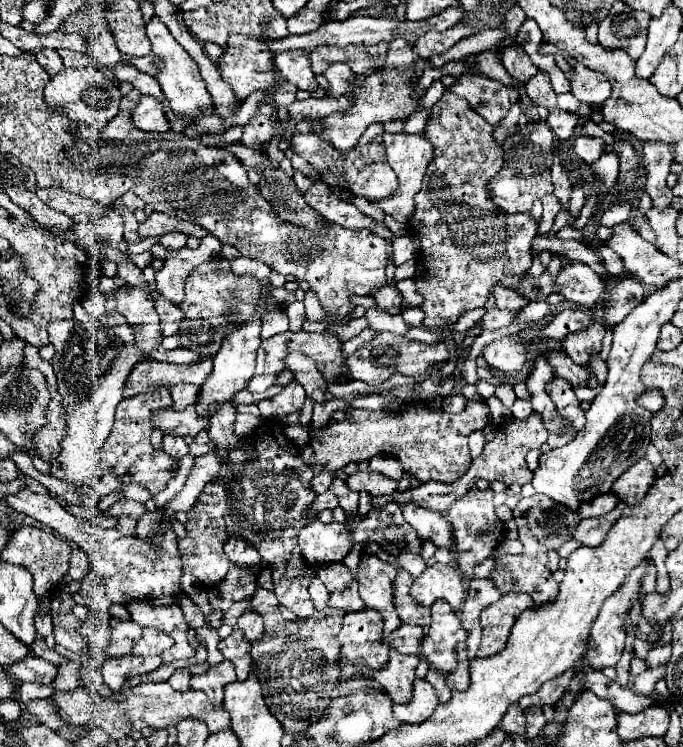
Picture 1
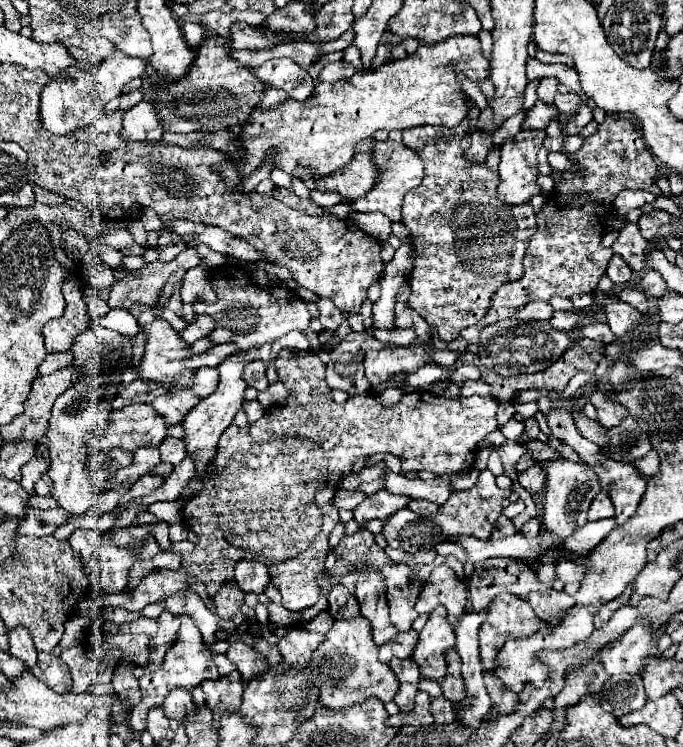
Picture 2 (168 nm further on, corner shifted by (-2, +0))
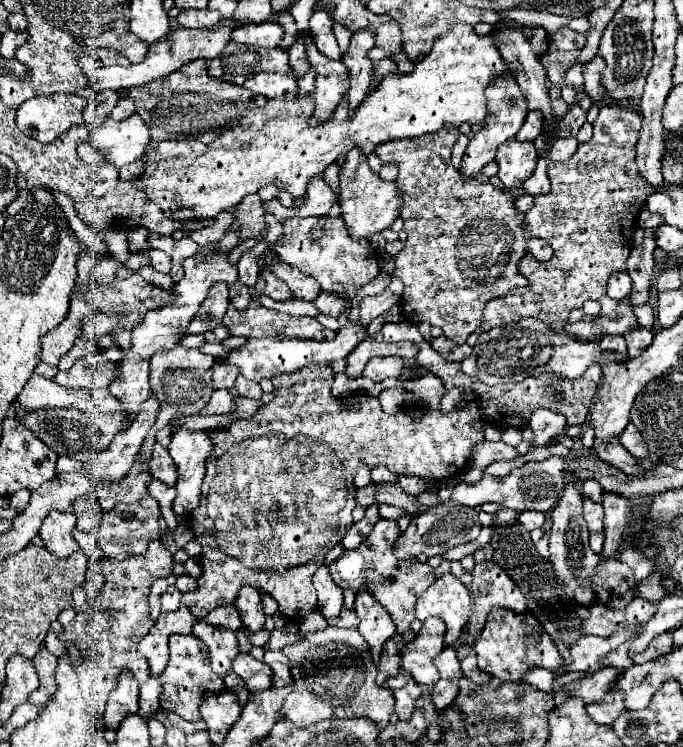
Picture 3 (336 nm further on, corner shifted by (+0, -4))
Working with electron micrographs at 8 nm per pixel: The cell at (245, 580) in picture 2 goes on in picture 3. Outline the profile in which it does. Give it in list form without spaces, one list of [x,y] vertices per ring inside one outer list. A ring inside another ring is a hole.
[[[243,586],[239,592],[239,598],[235,602],[235,608],[239,610],[241,620],[245,622],[245,630],[249,634],[265,628],[265,612],[261,606],[261,594],[255,588]]]

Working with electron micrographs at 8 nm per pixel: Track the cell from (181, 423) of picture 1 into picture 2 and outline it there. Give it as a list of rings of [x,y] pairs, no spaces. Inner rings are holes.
[[[129,404],[121,410],[115,410],[109,420],[111,428],[105,430],[97,442],[93,442],[95,448],[135,450],[141,446],[159,446],[169,430],[165,418],[157,414],[151,404]]]

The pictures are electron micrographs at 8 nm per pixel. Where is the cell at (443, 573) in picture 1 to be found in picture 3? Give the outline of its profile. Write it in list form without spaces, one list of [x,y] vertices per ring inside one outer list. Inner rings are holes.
[[[443,574],[417,598],[415,612],[421,622],[429,616],[439,616],[447,626],[445,646],[453,646],[473,612],[473,598],[453,574]]]

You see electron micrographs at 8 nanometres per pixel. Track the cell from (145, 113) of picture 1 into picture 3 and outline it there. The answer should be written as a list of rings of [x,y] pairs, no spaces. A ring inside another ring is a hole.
[[[133,114],[123,122],[115,122],[111,118],[105,120],[89,134],[89,142],[107,162],[121,168],[139,160],[151,138],[147,124],[139,114]]]

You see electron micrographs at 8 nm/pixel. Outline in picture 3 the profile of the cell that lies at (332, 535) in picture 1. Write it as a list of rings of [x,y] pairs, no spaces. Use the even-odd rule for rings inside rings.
[[[377,522],[375,528],[371,530],[369,538],[365,542],[361,542],[359,548],[343,552],[329,566],[329,572],[331,572],[333,582],[341,588],[347,588],[347,584],[349,584],[349,590],[353,590],[353,592],[361,592],[363,588],[373,592],[377,602],[389,610],[389,614],[397,626],[397,632],[405,632],[405,630],[409,630],[407,624],[411,624],[415,620],[415,602],[435,582],[435,572],[429,564],[421,564],[415,558],[401,560],[393,554],[399,534],[401,534],[401,530],[399,530],[397,522]]]

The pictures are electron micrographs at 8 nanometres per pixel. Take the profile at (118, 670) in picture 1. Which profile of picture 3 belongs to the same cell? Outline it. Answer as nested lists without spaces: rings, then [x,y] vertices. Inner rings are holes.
[[[127,670],[119,674],[117,688],[111,692],[105,710],[105,726],[117,730],[121,720],[139,712],[139,682]]]

